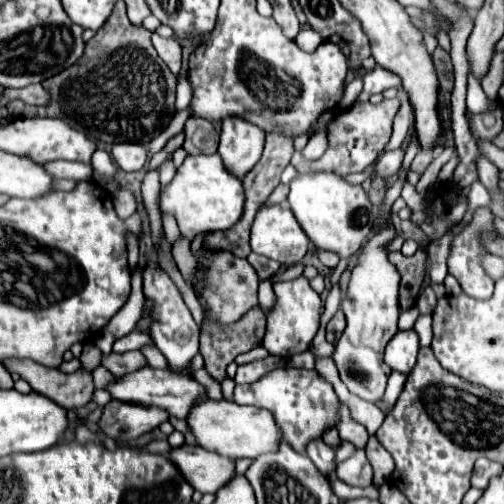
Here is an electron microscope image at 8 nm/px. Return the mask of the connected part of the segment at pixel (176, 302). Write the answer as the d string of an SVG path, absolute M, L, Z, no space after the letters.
M147 262L143 268L143 294L155 302L153 310L153 324L149 328L149 336L155 340L157 348L165 354L169 364L179 370L185 368L191 358L199 352L199 326L195 324L189 308L185 306L177 286L169 278L169 274L163 270L159 262Z

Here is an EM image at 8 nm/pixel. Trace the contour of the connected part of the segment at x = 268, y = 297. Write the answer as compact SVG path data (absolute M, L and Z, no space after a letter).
M273 276L263 280L263 282L259 282L259 306L263 308L263 312L269 312L269 308L275 304L275 296L273 296L271 284L273 284Z

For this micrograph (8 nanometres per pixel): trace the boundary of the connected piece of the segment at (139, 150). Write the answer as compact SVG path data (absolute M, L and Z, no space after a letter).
M115 144L111 150L113 160L125 172L141 170L147 160L147 150L141 144Z

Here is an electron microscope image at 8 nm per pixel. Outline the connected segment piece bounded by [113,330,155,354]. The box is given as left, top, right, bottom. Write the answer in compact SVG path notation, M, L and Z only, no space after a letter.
M133 330L129 332L127 336L119 338L115 344L113 344L113 352L117 354L123 354L123 352L129 352L129 350L139 350L143 346L155 346L153 340L149 340L149 336L145 336L145 332L139 332L139 330Z

